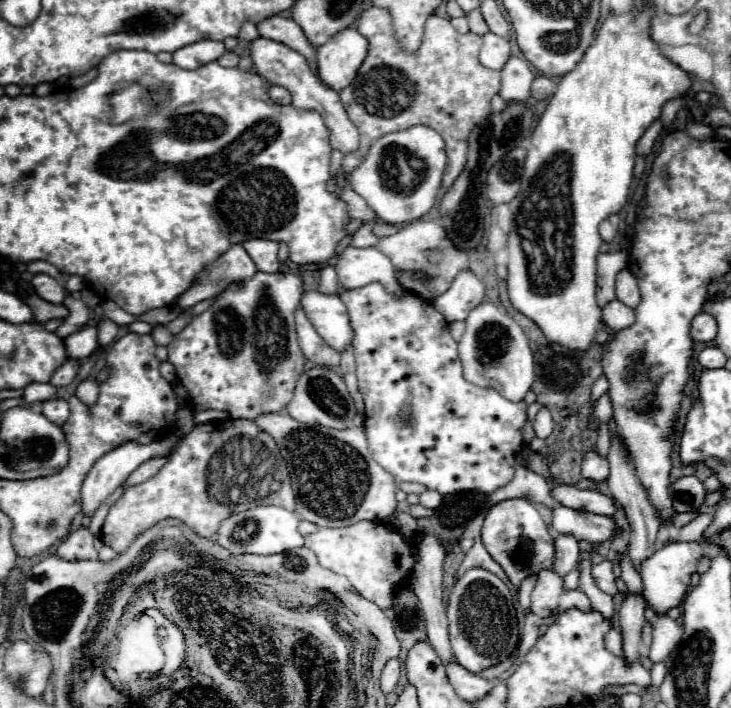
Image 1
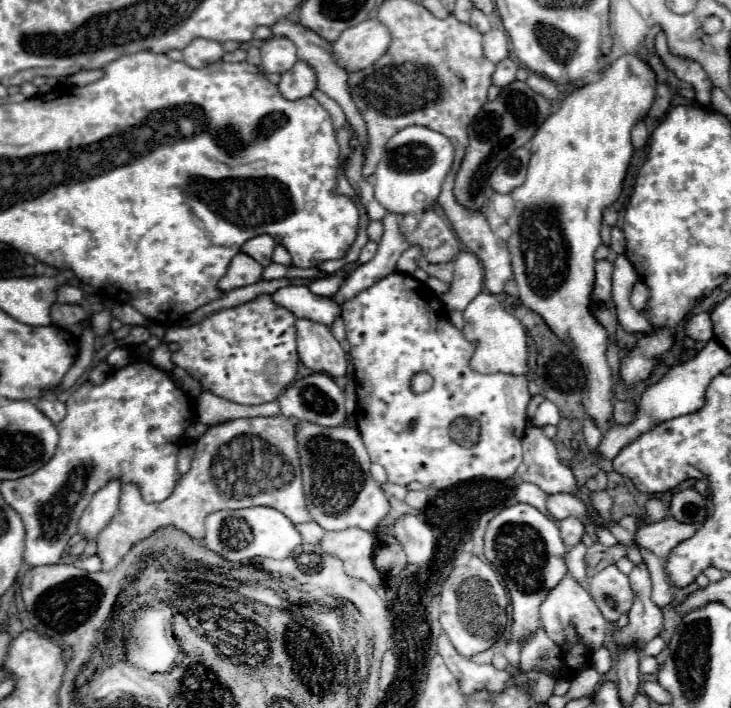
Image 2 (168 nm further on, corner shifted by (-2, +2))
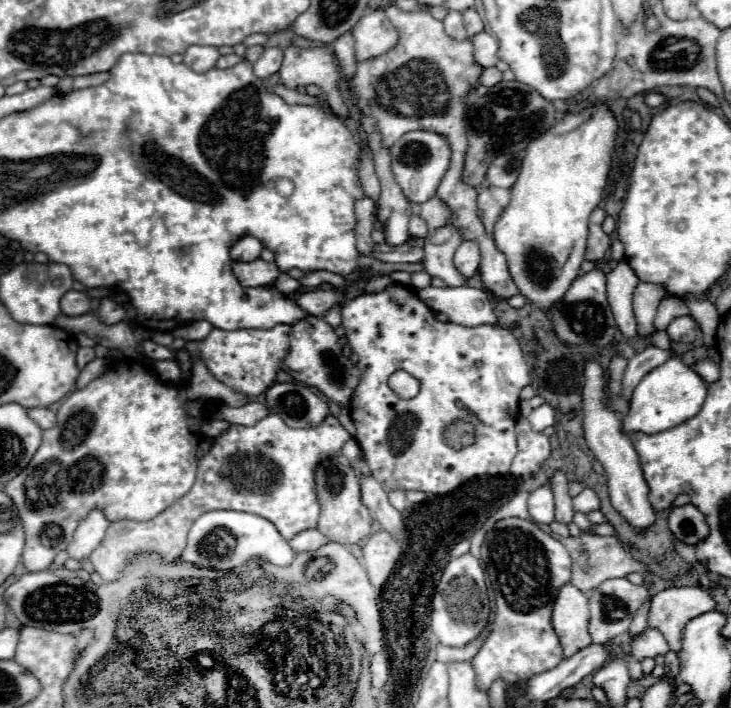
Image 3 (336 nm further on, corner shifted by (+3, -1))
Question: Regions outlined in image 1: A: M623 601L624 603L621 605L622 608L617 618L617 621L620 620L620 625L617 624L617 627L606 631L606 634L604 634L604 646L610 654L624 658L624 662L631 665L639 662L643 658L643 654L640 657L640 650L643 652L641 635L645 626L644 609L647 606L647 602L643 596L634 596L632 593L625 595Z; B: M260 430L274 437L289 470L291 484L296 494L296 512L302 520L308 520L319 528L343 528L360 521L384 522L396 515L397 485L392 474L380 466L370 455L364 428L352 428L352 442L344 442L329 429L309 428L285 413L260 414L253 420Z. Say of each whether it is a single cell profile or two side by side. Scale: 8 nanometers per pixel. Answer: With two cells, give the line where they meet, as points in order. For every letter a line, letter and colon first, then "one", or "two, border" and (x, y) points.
A: two, border (617, 627), (621, 636), (621, 656)
B: one

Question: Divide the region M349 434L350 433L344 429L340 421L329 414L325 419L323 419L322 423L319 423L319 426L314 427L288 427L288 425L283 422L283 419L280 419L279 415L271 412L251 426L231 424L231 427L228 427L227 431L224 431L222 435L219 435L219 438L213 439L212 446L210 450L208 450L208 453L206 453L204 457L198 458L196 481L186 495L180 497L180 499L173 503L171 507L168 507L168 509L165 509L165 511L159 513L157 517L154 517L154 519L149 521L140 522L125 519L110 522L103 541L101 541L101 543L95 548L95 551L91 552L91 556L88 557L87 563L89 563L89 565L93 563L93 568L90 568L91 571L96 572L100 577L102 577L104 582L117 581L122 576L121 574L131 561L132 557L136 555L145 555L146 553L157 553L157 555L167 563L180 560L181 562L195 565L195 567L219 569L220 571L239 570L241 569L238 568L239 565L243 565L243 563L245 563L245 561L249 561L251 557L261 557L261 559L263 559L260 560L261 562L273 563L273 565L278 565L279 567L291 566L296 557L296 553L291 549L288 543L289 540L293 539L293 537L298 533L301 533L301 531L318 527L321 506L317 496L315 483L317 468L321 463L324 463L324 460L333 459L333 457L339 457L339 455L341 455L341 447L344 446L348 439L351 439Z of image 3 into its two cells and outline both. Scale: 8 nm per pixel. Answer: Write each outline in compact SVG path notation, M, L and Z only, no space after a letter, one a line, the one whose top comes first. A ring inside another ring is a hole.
M271 412L251 426L231 424L231 427L219 435L219 438L213 439L208 453L198 458L196 481L186 495L149 521L125 519L110 522L103 541L88 557L87 563L89 565L93 563L91 571L102 577L104 582L111 582L117 581L122 576L125 567L136 555L157 553L167 563L176 562L187 544L187 535L194 521L203 513L213 510L235 510L264 517L275 525L287 542L301 531L315 529L318 527L321 512L315 483L317 468L324 463L324 460L341 455L341 447L351 439L349 434L340 421L329 414L319 426L314 427L288 427L279 415Z
M213 510L203 513L194 521L179 560L200 568L236 571L251 557L261 557L263 563L288 567L292 565L296 553L275 525L264 517L235 510Z

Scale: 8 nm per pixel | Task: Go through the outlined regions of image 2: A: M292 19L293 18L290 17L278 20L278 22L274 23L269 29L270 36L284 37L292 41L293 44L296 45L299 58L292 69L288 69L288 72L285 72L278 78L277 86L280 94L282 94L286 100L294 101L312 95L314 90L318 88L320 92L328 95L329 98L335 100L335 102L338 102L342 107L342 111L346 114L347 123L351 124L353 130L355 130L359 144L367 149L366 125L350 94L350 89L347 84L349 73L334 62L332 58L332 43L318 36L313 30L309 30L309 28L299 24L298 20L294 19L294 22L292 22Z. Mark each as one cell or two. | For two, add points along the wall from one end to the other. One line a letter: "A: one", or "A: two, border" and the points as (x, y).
A: two, border (299, 59), (313, 71), (317, 87)

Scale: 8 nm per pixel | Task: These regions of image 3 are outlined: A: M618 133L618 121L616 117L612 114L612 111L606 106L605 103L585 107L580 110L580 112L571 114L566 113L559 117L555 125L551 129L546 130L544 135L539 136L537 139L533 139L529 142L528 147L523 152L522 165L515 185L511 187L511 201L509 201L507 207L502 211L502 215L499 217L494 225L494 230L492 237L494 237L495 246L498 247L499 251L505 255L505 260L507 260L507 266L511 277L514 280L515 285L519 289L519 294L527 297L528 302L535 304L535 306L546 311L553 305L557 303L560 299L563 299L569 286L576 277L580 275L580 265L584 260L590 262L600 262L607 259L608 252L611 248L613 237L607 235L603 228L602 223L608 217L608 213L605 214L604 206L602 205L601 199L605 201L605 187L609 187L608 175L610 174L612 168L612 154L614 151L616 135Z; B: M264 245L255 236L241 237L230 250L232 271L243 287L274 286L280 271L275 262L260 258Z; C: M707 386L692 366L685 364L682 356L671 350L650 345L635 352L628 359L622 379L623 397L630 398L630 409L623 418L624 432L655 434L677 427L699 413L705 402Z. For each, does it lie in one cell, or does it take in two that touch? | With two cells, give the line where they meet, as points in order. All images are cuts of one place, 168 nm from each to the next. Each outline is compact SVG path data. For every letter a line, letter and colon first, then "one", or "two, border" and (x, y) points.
A: two, border (601, 205), (598, 205), (588, 216), (585, 250), (583, 253), (584, 259)
B: two, border (260, 258), (246, 261), (232, 262)
C: two, border (672, 353), (634, 387), (630, 398)

